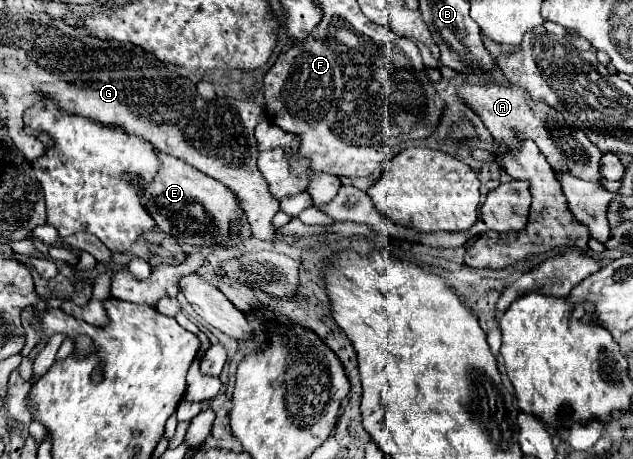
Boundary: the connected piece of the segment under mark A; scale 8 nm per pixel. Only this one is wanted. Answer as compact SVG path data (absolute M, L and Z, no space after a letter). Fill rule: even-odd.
M496 83L464 85L458 89L458 97L482 119L482 123L496 141L506 141L506 145L516 147L522 139L532 139L538 145L538 149L544 153L544 157L548 159L554 171L570 171L580 179L590 179L600 183L602 179L598 167L598 161L602 157L600 149L590 139L586 139L584 131L580 131L574 123L568 123L564 115L554 107L542 103L540 99L532 99L530 95L526 95L526 91L522 91L516 85L510 87L502 87ZM514 127L522 131L522 137L518 139L512 137Z

